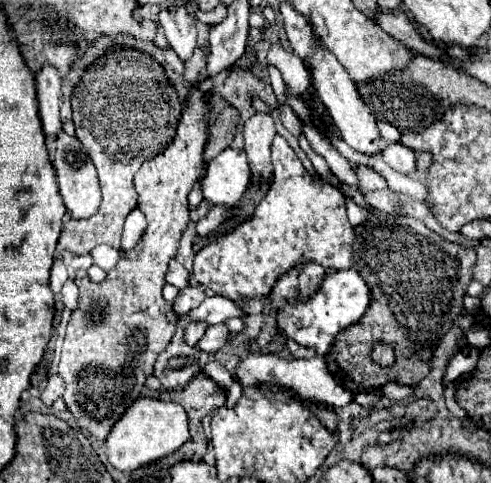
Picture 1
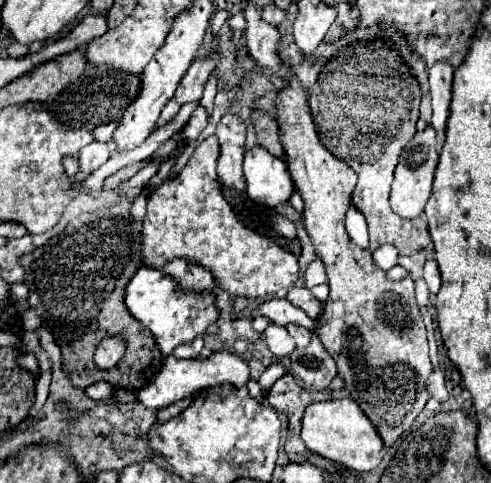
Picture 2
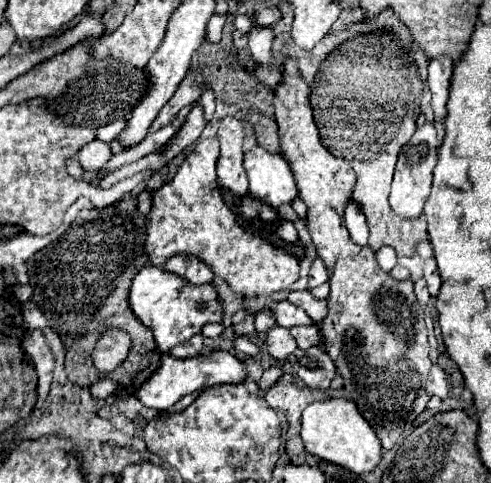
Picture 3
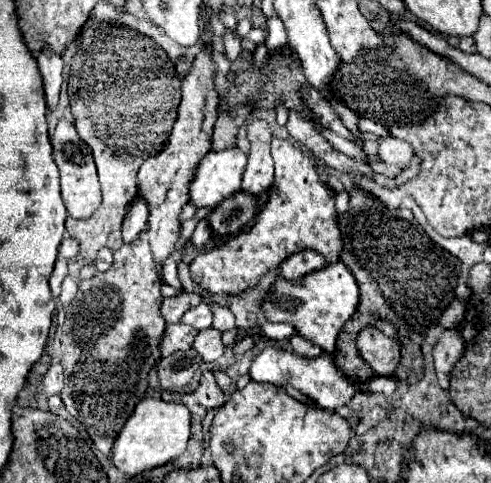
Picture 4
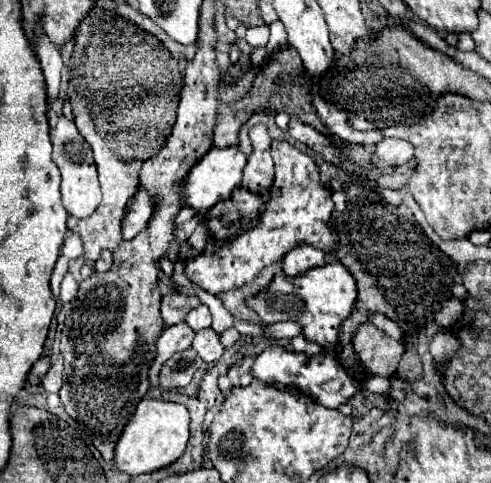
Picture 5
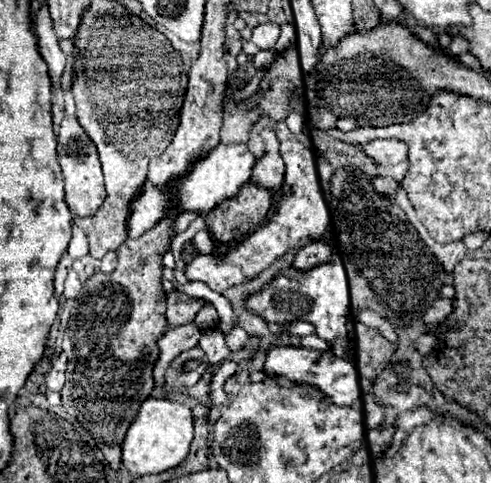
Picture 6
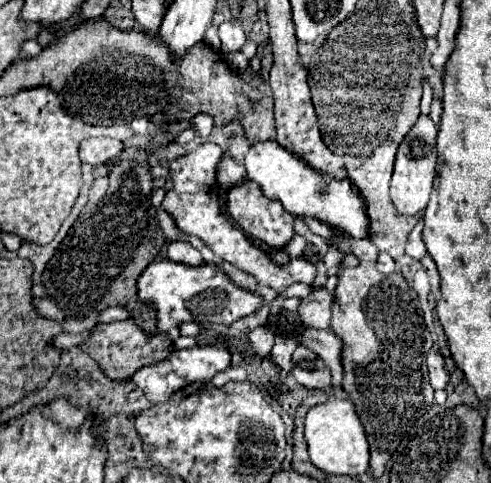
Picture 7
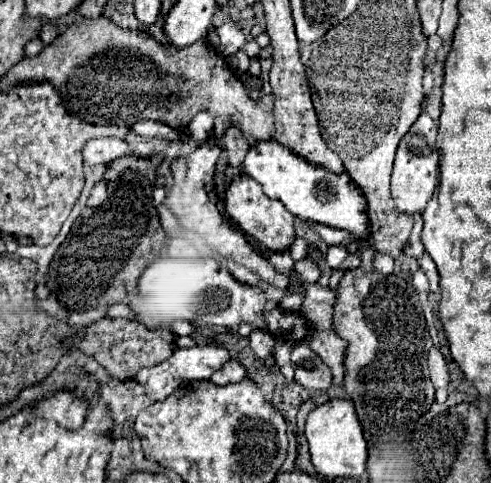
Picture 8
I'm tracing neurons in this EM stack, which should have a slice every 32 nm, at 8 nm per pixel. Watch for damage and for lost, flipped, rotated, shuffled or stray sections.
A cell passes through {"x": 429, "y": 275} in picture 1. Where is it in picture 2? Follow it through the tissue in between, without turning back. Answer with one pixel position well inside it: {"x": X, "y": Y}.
{"x": 77, "y": 282}

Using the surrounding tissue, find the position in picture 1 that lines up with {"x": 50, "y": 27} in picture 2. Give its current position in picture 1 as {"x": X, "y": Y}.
{"x": 440, "y": 27}

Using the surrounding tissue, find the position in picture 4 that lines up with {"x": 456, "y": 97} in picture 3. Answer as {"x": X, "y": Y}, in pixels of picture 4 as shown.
{"x": 34, "y": 97}

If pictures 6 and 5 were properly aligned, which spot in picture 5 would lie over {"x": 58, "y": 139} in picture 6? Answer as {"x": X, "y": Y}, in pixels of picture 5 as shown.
{"x": 54, "y": 139}

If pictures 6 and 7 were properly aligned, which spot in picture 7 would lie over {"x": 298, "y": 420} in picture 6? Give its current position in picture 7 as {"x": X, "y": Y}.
{"x": 203, "y": 421}

